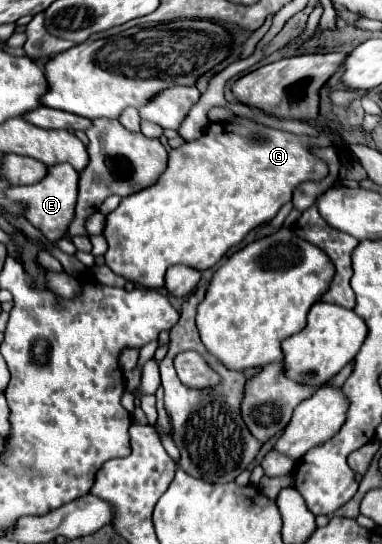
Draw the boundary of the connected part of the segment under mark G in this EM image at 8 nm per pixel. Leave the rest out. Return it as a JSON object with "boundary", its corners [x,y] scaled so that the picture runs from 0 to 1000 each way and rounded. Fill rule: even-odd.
{"boundary":[[[623,215],[618,230],[555,226],[550,241],[539,241],[524,256],[482,263],[476,270],[440,281],[440,303],[403,340],[325,362],[314,377],[277,395],[277,487],[298,502],[382,531],[429,528],[429,502],[450,487],[487,487],[518,498],[550,494],[602,454],[623,450],[660,421],[712,406],[733,381],[764,366],[764,347],[775,340],[796,333],[838,333],[859,322],[853,300],[806,281],[806,267],[859,270],[874,256],[885,252],[864,248],[859,241],[843,241],[838,252],[817,256],[743,244],[728,237],[702,237],[634,215]]]}

